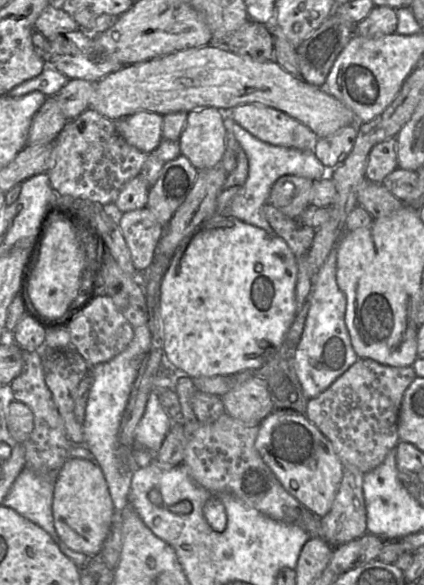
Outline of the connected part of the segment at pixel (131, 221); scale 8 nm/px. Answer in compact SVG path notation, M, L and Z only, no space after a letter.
M147 207L117 214L117 223L130 251L134 268L137 272L143 272L152 261L165 227Z

